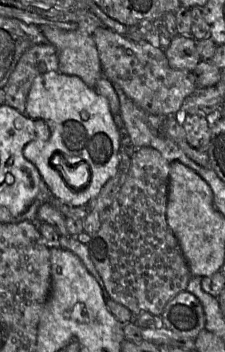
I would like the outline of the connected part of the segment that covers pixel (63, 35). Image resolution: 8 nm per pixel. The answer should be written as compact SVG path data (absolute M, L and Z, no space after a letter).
M48 25L39 27L57 50L59 72L78 76L89 87L95 88L97 81L104 76L93 36Z

